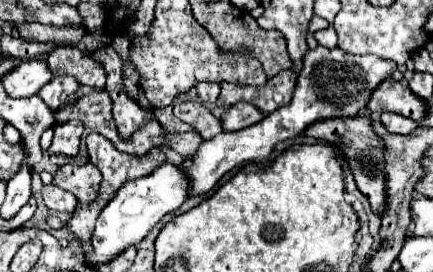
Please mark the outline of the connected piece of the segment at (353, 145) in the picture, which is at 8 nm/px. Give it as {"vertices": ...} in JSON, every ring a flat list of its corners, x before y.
{"vertices":[[358,116,358,118,338,118,338,120,322,120,312,124,306,132,306,136,318,138,328,142,330,146,334,146,340,154,346,156,350,172,356,180,358,190,368,198,372,212,376,212,378,216,386,210,388,204,388,192,386,192,386,164,384,164,384,148,382,148,382,138,378,138,378,134,372,128,372,120]]}

